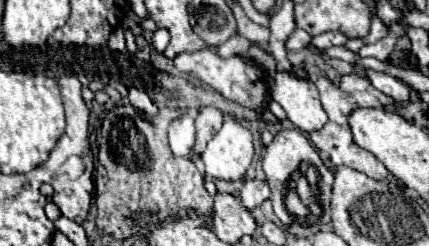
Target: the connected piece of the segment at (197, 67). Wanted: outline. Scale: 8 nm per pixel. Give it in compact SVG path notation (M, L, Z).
M202 48L196 52L184 52L176 56L176 66L182 72L190 72L194 74L198 80L210 84L216 92L220 92L226 100L232 100L244 108L252 108L256 112L262 112L268 102L270 102L270 94L268 94L268 84L266 84L266 74L254 66L252 62L242 60L240 56L232 56L232 58L220 58L214 48Z

